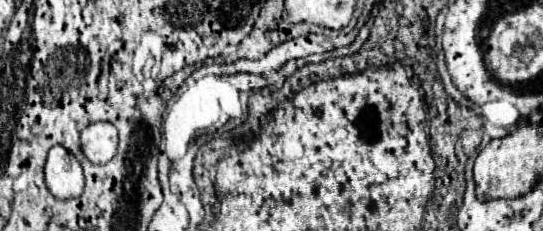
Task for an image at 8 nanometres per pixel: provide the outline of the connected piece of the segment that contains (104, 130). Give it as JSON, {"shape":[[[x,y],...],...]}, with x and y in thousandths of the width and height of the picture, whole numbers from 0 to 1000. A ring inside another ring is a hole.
{"shape":[[[173,528],[151,563],[147,632],[166,701],[192,710],[214,667],[217,571],[203,528]]]}

